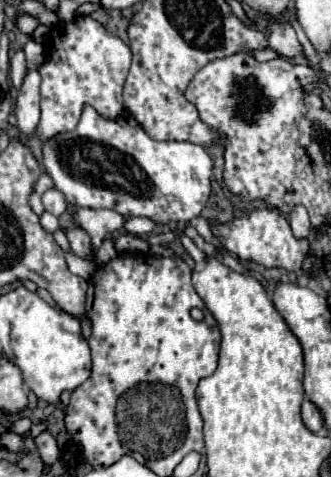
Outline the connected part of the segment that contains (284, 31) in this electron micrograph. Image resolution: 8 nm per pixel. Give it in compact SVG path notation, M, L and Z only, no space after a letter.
M269 19L269 47L279 51L283 57L297 57L301 55L301 43L297 41L297 35L291 25Z

